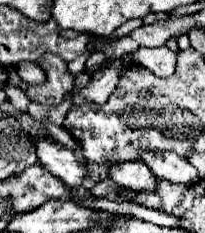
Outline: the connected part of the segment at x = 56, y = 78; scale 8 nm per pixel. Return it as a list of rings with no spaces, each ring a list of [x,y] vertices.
[[[43,55],[39,59],[39,65],[43,67],[43,71],[47,73],[47,81],[43,85],[35,85],[27,89],[27,95],[31,101],[55,107],[61,103],[63,95],[71,91],[73,87],[73,77],[67,71],[67,63],[61,61],[61,57],[57,55]]]

